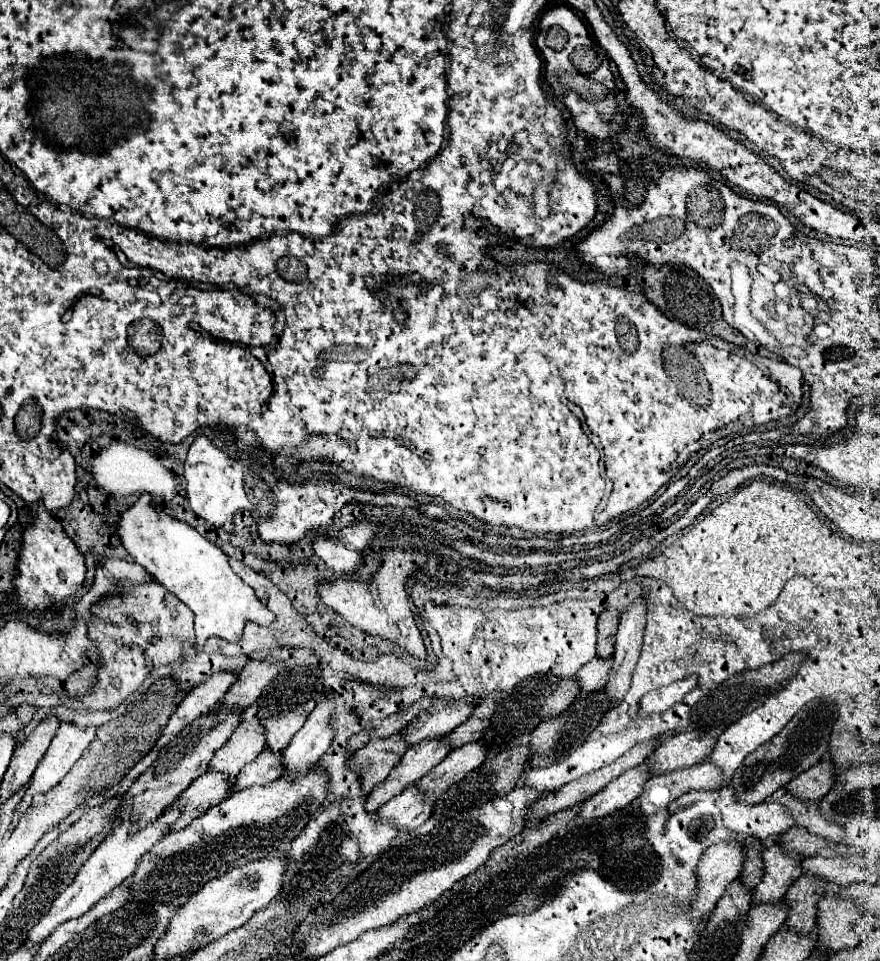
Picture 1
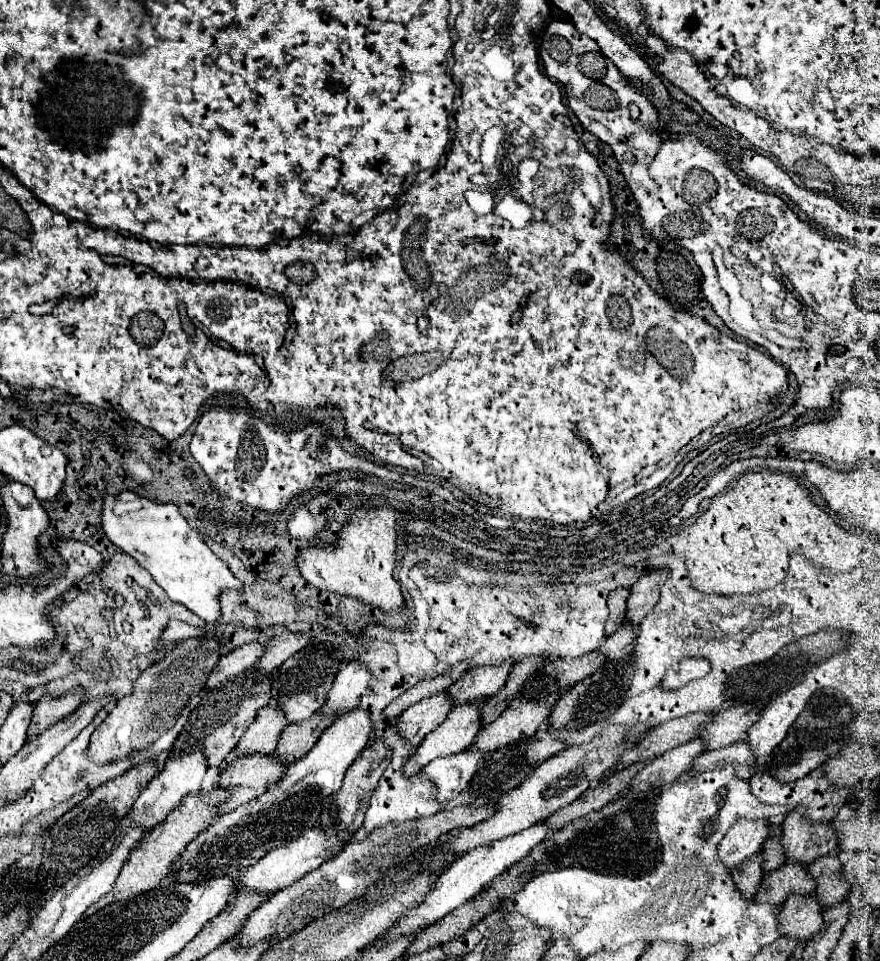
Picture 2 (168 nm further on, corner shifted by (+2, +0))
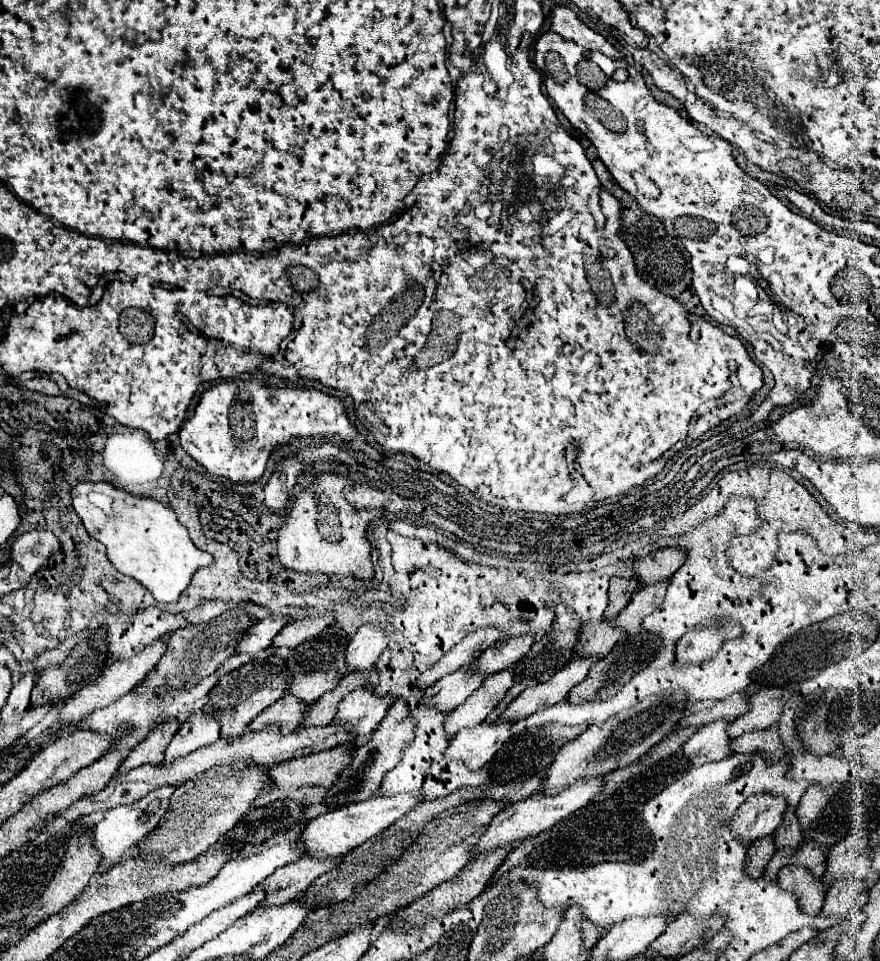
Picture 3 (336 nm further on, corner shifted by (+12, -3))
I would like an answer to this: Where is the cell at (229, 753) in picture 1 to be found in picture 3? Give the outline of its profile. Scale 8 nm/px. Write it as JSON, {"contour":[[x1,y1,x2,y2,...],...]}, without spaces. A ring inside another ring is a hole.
{"contour":[[284,694,280,700,270,704,264,712,260,712,260,716,256,716,256,720,252,720,248,730,258,732,268,726,278,726,280,734,288,734,298,728,304,712,308,712,308,706,300,704,294,696]]}

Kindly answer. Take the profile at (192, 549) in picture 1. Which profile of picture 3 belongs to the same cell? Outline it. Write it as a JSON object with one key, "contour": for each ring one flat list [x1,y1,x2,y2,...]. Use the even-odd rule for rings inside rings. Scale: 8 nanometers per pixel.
{"contour":[[78,482,72,488,72,506,88,534,106,546,114,568,144,584,160,604,178,602,196,570,214,564,212,554,192,544,188,530,176,520,174,510,154,498,136,498,104,482]]}

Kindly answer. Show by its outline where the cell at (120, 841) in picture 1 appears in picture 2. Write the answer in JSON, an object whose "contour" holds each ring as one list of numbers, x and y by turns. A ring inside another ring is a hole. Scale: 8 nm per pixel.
{"contour":[[198,749,180,753,178,759,174,759,174,757,166,759,164,769,162,769,162,771,148,783,148,787,140,793,138,801,136,801,136,803,132,805,132,809,130,809,130,815,128,815,128,817,130,817,136,825,144,825,146,829,160,825,160,823,166,819,166,815,178,807,178,803,182,801,184,795,188,795,188,793,200,789,200,783,202,783,202,777,204,777,206,769,208,769,206,759,202,757,202,753,198,753]]}

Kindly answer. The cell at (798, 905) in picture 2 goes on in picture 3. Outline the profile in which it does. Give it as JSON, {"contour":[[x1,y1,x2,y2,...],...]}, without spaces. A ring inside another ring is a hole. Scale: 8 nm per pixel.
{"contour":[[786,866,778,872,778,884,782,890,788,890,796,896,800,910,808,916,816,916,822,908,824,902,824,884,816,878,806,868,796,868,796,866]]}

